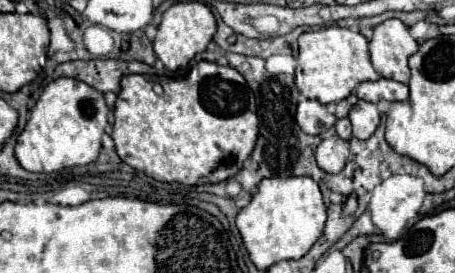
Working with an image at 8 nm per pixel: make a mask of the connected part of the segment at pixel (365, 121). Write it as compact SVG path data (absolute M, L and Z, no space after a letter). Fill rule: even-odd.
M358 100L348 114L352 122L352 134L358 140L368 140L380 124L380 114L372 102Z

